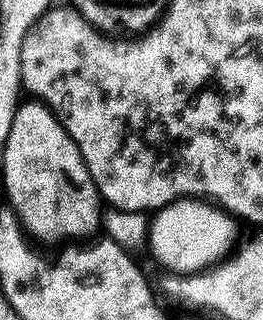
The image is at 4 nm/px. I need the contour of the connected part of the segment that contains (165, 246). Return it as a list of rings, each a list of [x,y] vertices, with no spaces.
[[[180,199],[154,211],[149,240],[158,260],[169,270],[189,276],[226,257],[235,240],[236,219],[206,200]]]

